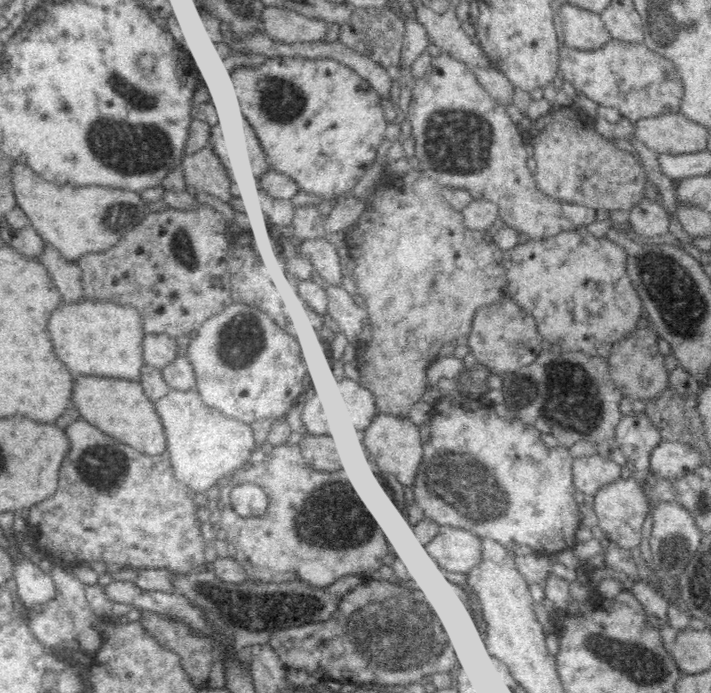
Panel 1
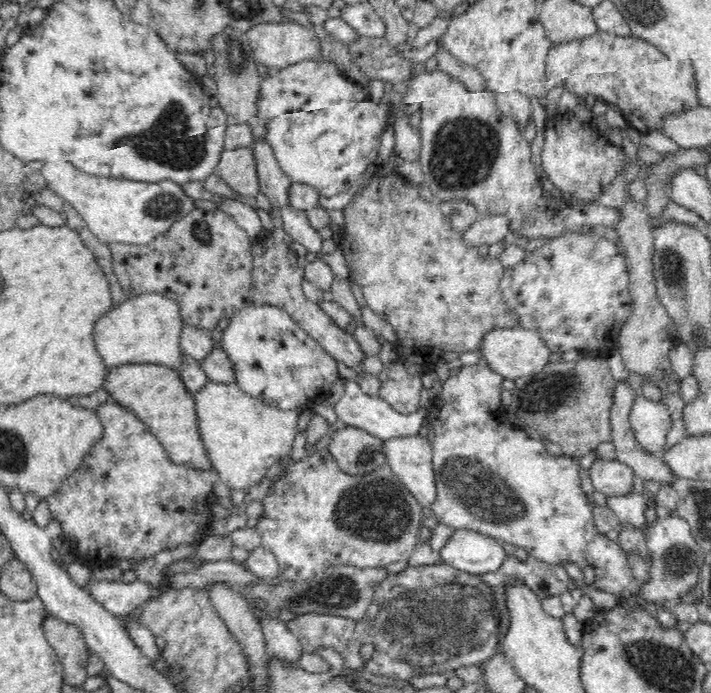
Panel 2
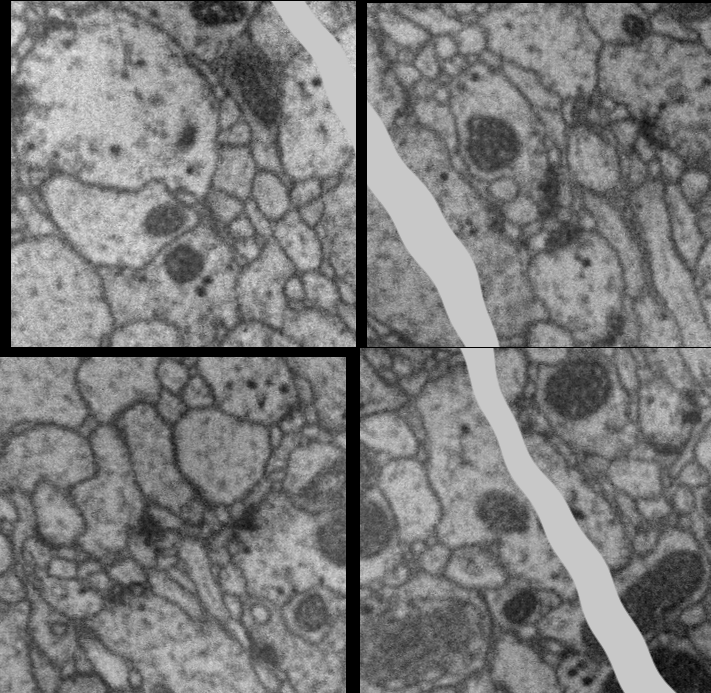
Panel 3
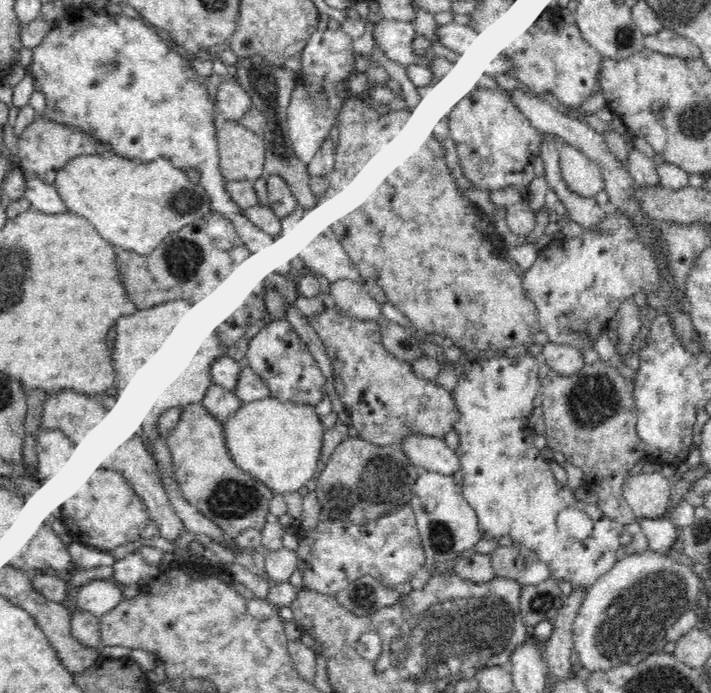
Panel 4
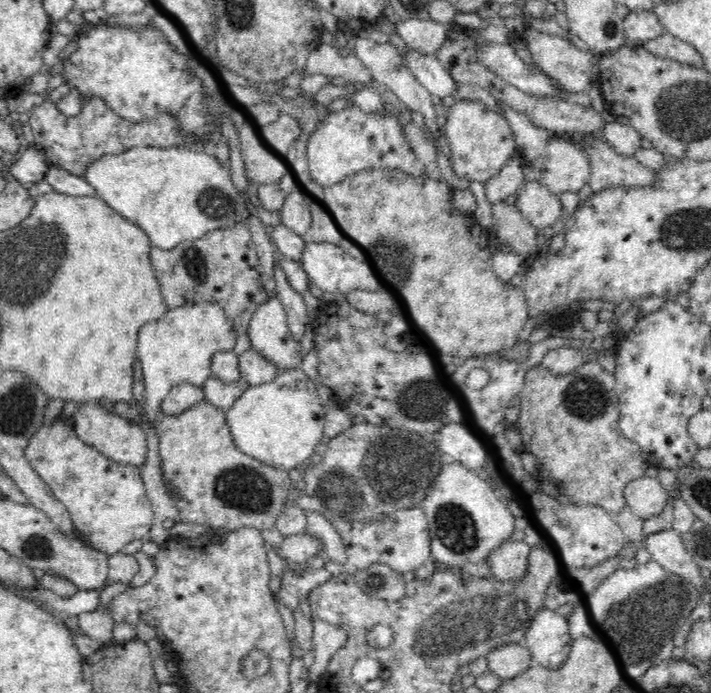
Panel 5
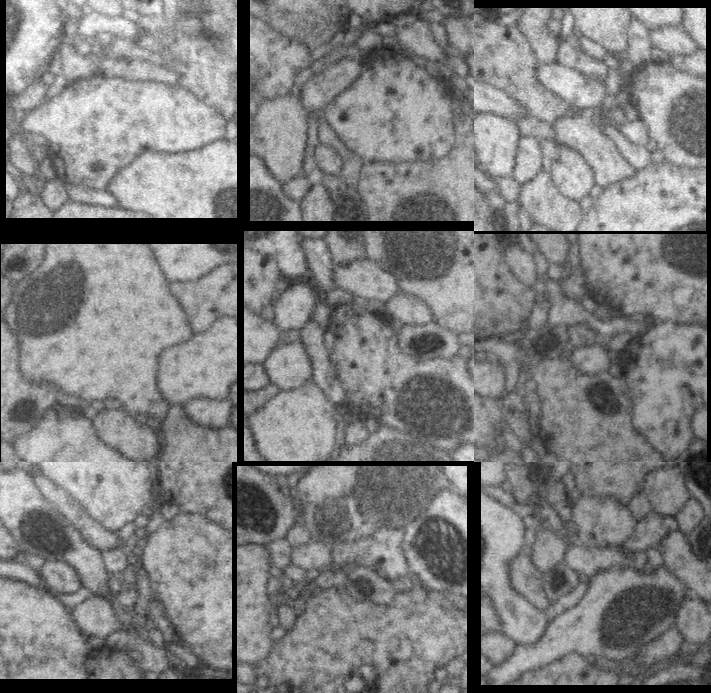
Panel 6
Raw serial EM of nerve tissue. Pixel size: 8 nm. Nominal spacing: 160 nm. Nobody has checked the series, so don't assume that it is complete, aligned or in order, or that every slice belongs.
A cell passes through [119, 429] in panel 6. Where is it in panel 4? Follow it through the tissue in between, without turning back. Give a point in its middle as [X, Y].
[85, 421]

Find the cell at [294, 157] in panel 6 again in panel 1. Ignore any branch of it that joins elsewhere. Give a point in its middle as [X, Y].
[204, 173]

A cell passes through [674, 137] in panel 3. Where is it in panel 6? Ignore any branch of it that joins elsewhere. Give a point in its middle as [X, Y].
[698, 123]

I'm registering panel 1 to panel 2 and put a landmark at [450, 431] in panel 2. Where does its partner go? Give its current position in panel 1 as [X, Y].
[450, 428]

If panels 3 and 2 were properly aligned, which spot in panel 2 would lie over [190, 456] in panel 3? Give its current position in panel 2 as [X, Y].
[229, 434]

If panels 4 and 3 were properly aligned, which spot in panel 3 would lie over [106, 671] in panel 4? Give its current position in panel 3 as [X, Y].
[84, 680]

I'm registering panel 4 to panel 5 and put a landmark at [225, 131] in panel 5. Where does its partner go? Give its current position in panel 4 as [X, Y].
[209, 136]

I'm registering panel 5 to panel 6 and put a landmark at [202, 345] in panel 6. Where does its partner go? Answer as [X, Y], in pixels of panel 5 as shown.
[198, 324]

